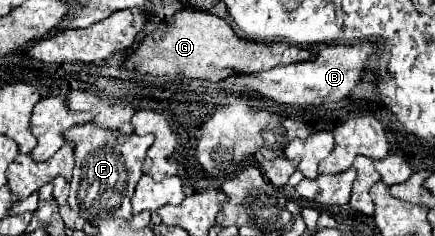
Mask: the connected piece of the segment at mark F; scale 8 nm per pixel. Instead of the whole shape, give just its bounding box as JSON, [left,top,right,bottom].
[66,122,154,220]

